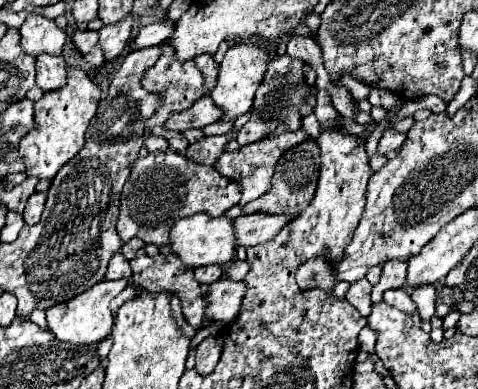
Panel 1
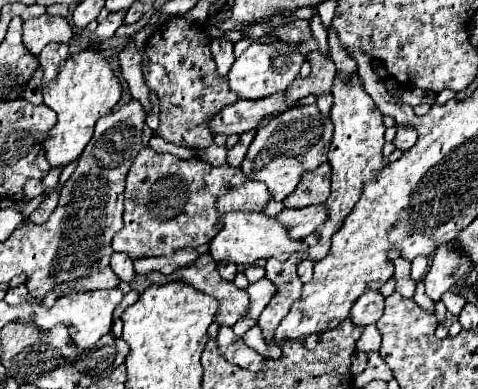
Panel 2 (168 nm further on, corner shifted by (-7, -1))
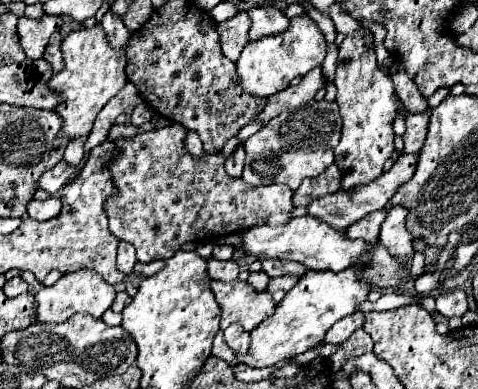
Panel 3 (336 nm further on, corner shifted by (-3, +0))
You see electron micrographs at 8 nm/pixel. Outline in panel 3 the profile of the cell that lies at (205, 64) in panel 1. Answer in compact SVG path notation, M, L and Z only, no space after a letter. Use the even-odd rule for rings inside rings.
M247 11L237 13L233 19L225 23L219 23L217 31L221 35L221 47L227 59L231 61L239 59L239 53L249 43L249 27L251 27L251 19L247 17Z

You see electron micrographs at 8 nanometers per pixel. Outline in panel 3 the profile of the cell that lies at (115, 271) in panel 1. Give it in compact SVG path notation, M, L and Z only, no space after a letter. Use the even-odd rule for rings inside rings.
M121 241L119 243L119 249L117 249L117 269L123 271L125 275L133 273L133 265L135 265L135 247L127 241Z

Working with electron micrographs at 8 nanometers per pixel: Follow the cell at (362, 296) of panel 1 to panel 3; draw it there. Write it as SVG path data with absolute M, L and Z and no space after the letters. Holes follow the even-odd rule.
M351 313L351 315L343 317L337 325L333 325L333 327L325 333L323 343L331 343L331 345L339 345L339 343L343 343L343 341L345 341L357 327L363 325L363 319L365 319L363 313Z

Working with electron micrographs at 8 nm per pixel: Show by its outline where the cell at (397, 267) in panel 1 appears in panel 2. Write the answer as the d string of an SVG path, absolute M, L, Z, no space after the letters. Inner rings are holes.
M417 256L413 262L411 262L411 278L415 282L419 282L427 272L427 258L425 256Z

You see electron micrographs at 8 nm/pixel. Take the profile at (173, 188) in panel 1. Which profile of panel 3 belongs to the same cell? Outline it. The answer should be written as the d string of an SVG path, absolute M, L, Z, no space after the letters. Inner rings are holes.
M171 123L165 127L157 127L149 133L137 133L133 139L119 137L117 149L119 155L111 161L111 177L115 183L115 193L107 197L105 209L109 217L111 233L135 245L137 259L141 263L149 263L155 259L169 259L181 245L189 241L199 243L215 243L221 237L231 233L241 233L251 229L251 225L263 225L263 221L271 225L281 225L283 221L291 219L293 205L293 191L287 185L265 185L255 187L247 185L243 179L229 177L227 173L219 173L207 183L205 179L205 157L191 157L183 149L183 137L187 137L187 129L179 123Z

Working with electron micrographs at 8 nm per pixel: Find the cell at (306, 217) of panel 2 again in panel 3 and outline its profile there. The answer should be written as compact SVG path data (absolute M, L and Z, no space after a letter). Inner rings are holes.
M403 153L403 155L393 163L393 167L391 167L389 171L381 173L381 175L379 175L375 181L371 181L369 185L365 185L365 187L355 187L355 189L349 189L349 191L339 189L339 191L333 193L333 195L315 199L315 201L309 205L309 215L313 215L313 217L317 217L317 219L321 219L321 221L325 221L325 223L329 223L329 225L333 225L335 229L347 229L349 225L357 223L361 217L373 213L373 211L377 211L377 209L383 209L383 207L389 203L389 199L397 193L399 185L407 183L407 181L413 177L415 165L417 165L417 157Z

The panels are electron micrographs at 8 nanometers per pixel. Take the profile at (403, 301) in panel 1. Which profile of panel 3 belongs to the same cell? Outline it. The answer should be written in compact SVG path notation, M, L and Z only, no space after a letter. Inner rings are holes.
M389 207L387 211L387 219L381 225L381 233L379 233L379 241L381 245L385 245L391 255L395 255L399 259L399 263L405 267L411 259L413 259L413 237L405 227L407 221L407 209L405 207Z

